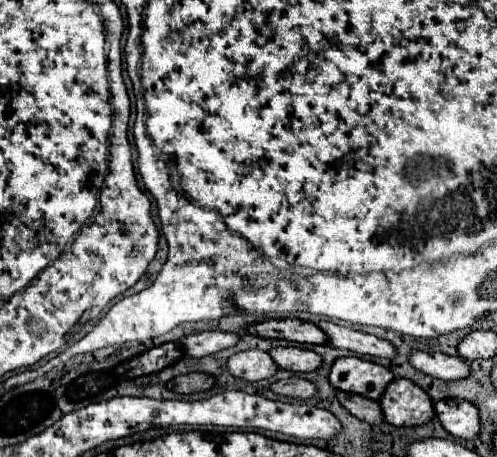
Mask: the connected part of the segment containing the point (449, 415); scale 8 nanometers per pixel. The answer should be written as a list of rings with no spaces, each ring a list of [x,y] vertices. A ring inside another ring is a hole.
[[[459,398],[441,400],[435,404],[441,426],[461,440],[475,440],[479,436],[479,410],[475,404]]]

